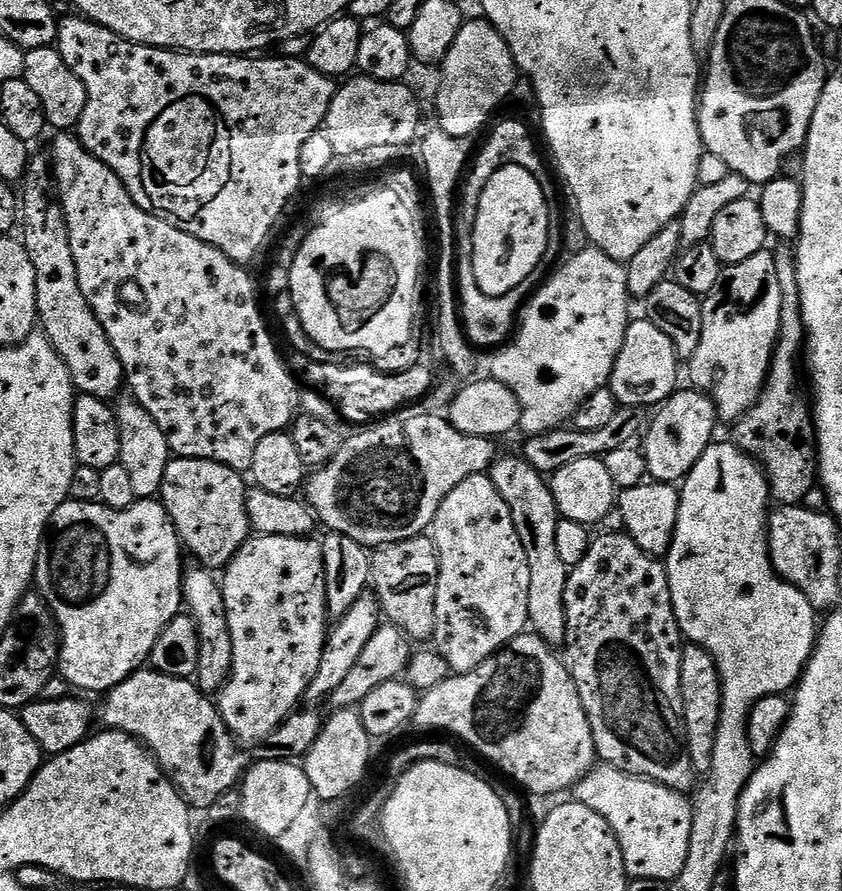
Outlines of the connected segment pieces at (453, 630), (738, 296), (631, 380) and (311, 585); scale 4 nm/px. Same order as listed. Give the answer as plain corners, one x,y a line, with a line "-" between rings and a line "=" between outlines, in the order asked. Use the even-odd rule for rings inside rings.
491,475
466,478
466,482
458,482
446,494
442,506
438,506
438,514
434,514
430,539
440,559
434,648
453,673
474,672
529,627
530,562
526,562
518,530
514,530
510,506
502,502
502,494
498,494
=
765,250
746,258
746,262
727,265
717,286
703,301
702,342
687,361
686,372
692,375
691,387
708,396
716,407
721,421
735,422
742,419
754,406
764,389
772,365
772,351
778,338
778,322
782,316
782,286
778,286
778,270
774,270
772,252
=
647,318
633,319
626,330
622,350
614,362
610,387
617,405
637,410
655,409
677,391
676,371
682,368
674,346
654,322
=
253,535
241,548
239,556
223,571
222,587
234,646
234,666
231,678
218,693
220,716
232,733
232,739
241,745
267,745
281,724
301,707
307,687
318,672
330,635
321,541
316,538

